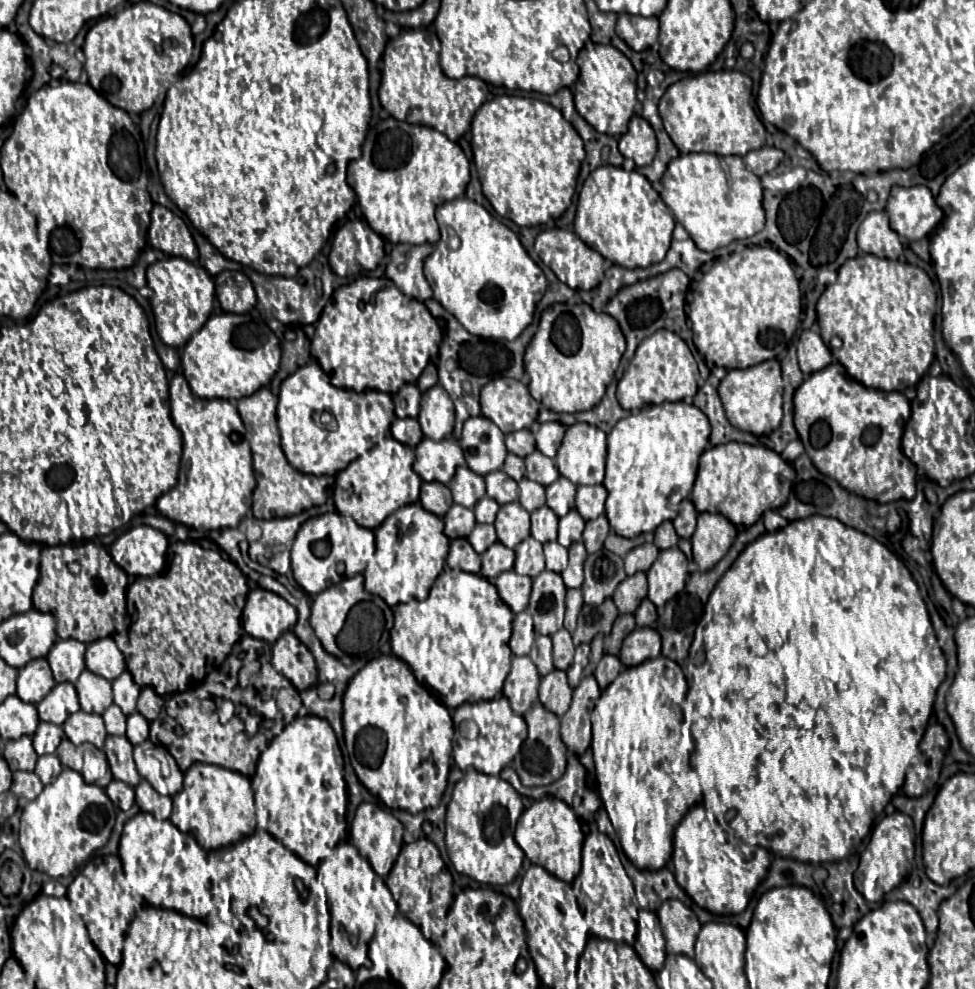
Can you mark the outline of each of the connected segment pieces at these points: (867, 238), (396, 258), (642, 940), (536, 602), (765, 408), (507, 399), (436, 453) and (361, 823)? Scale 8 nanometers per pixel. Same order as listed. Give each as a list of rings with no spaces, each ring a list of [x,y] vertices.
[[[870,212],[858,228],[858,248],[864,254],[878,258],[898,260],[902,256],[902,244],[898,234],[890,228],[884,212]]]
[[[396,244],[386,266],[386,276],[410,298],[426,302],[432,298],[432,288],[424,278],[424,260],[434,252],[432,244]]]
[[[650,910],[638,912],[638,932],[636,932],[633,948],[640,956],[640,960],[652,972],[662,970],[666,950],[664,950],[664,936],[660,930],[660,922],[654,912],[650,912]]]
[[[544,570],[534,578],[530,604],[526,612],[530,612],[530,616],[534,618],[534,630],[538,634],[552,636],[562,628],[564,596],[566,586],[560,574]]]
[[[766,360],[744,370],[730,370],[720,382],[718,394],[722,398],[726,418],[738,430],[762,436],[776,430],[782,422],[782,376],[778,360]]]
[[[496,378],[488,382],[480,392],[480,406],[482,416],[492,420],[504,434],[530,428],[540,410],[528,386],[514,378]]]
[[[452,436],[436,442],[424,438],[416,446],[416,462],[414,470],[424,482],[442,482],[446,484],[458,466],[464,466],[462,448],[456,444]]]
[[[366,802],[358,806],[356,816],[352,820],[352,828],[350,828],[352,844],[370,862],[374,872],[378,876],[382,876],[382,878],[388,876],[390,868],[396,862],[396,856],[398,856],[398,852],[402,848],[402,834],[404,834],[404,826],[400,824],[400,820],[396,820],[388,810],[380,808],[378,804],[366,804]]]

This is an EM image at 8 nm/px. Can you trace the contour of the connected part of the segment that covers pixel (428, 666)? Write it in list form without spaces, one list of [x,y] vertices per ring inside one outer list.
[[[444,570],[426,600],[410,600],[394,608],[394,628],[390,630],[390,644],[396,658],[402,658],[414,670],[414,676],[422,686],[440,694],[438,702],[454,710],[462,704],[490,700],[502,694],[504,678],[510,670],[512,650],[508,646],[512,634],[512,610],[498,596],[496,586],[478,576],[462,570]]]

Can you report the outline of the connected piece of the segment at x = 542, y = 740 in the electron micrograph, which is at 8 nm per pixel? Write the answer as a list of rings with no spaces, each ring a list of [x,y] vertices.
[[[536,702],[526,714],[524,720],[528,724],[528,738],[522,744],[520,758],[516,758],[516,772],[524,786],[546,786],[558,780],[566,770],[566,746],[560,740],[560,720],[556,714],[546,710],[540,702]]]

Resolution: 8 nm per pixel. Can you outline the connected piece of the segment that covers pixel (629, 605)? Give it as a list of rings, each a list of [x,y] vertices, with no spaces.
[[[638,572],[638,574],[626,578],[612,596],[614,604],[618,606],[618,612],[620,614],[634,614],[634,610],[646,598],[646,590],[648,590],[648,586],[646,586],[644,572]]]

